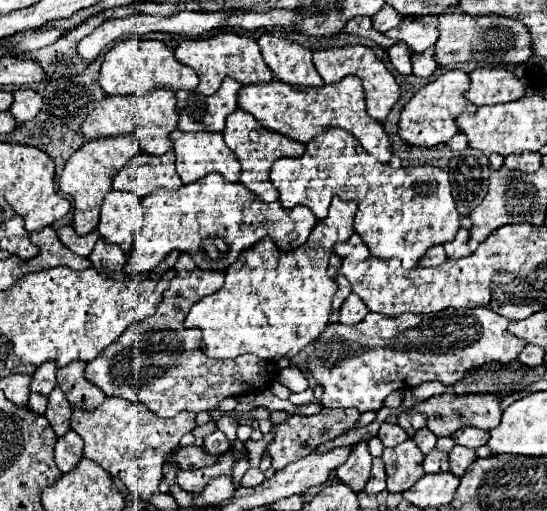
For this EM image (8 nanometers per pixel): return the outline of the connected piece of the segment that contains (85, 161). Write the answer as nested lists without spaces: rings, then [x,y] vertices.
[[[118,135],[118,137],[102,137],[96,141],[88,141],[84,147],[80,147],[68,161],[60,175],[58,187],[64,195],[72,197],[74,205],[74,231],[78,235],[86,235],[98,227],[100,221],[100,207],[104,201],[104,195],[112,189],[112,179],[118,175],[118,171],[138,155],[140,143],[134,135]]]

